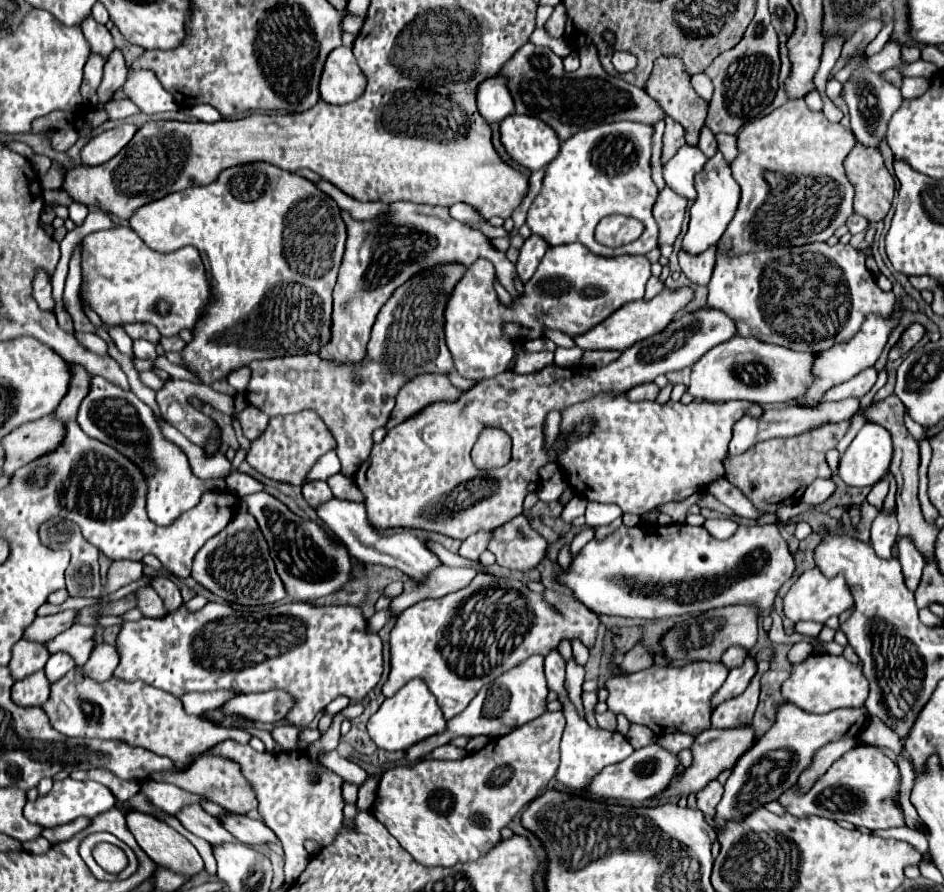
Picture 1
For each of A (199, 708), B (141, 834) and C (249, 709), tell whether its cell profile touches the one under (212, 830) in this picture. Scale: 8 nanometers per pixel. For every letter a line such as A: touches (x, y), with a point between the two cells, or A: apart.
A: apart
B: touches (192, 832)
C: apart

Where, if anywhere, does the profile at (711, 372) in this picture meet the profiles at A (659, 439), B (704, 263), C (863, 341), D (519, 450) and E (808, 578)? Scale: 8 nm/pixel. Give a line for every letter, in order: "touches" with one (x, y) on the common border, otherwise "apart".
A: touches (725, 400)
B: apart
C: touches (812, 381)
D: touches (712, 348)
E: apart

